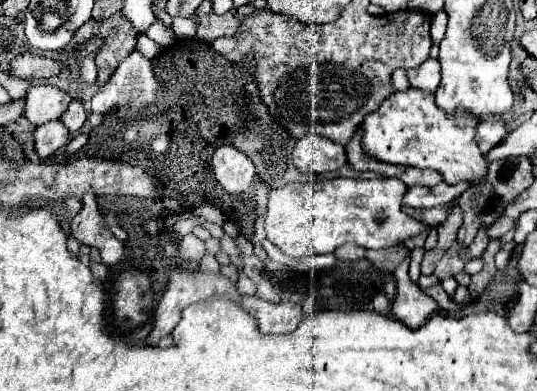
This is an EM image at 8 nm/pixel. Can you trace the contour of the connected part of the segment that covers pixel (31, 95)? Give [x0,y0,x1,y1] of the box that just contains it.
[25,85,71,125]

